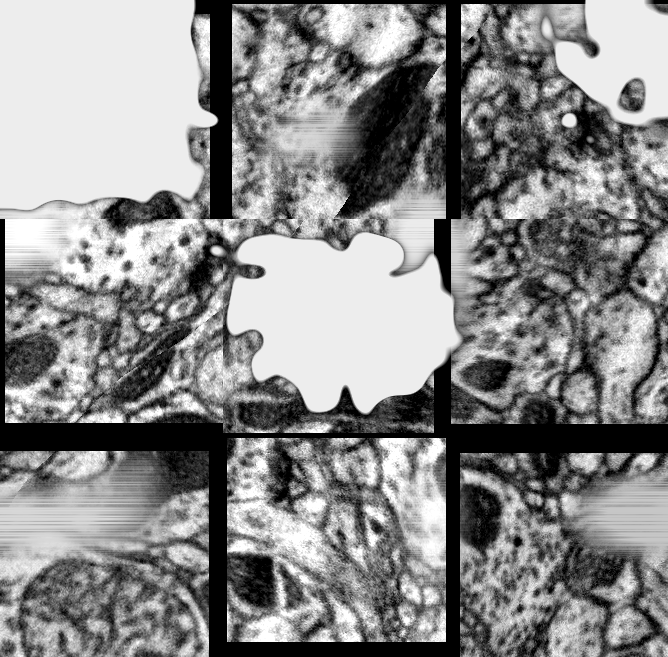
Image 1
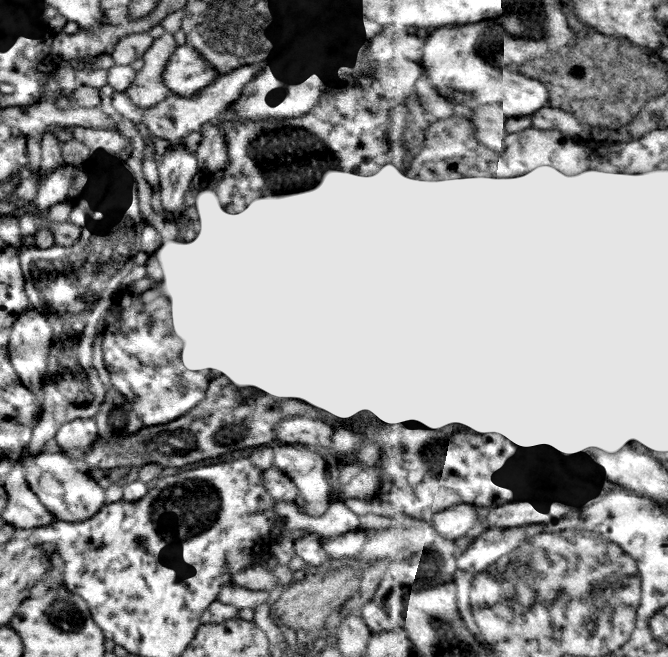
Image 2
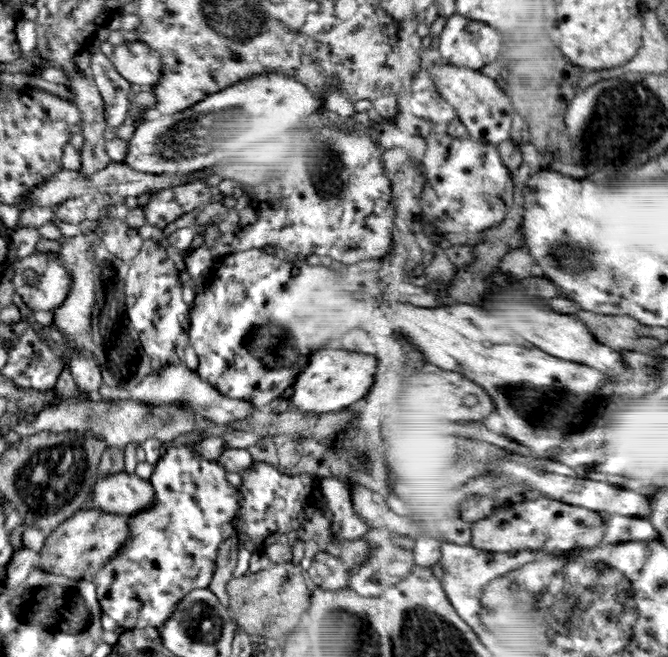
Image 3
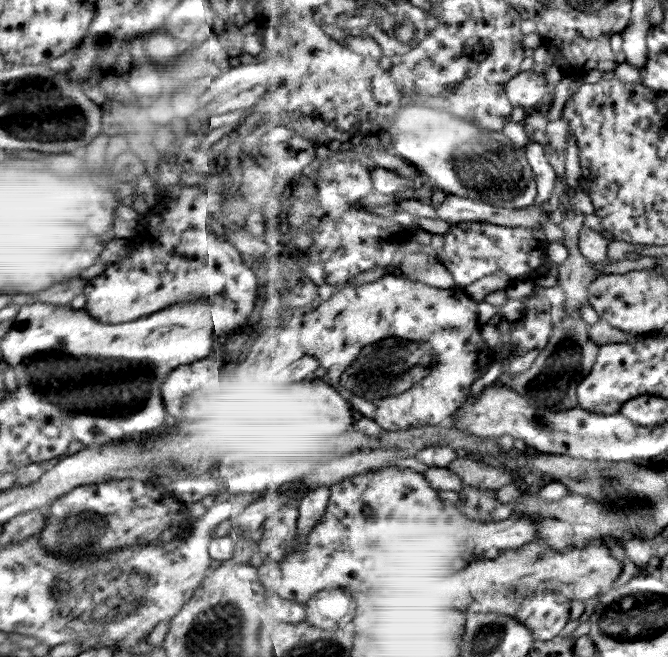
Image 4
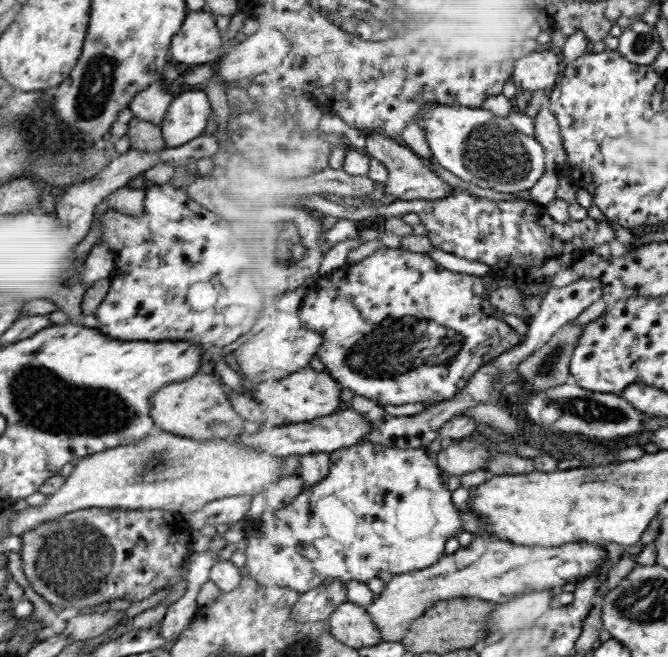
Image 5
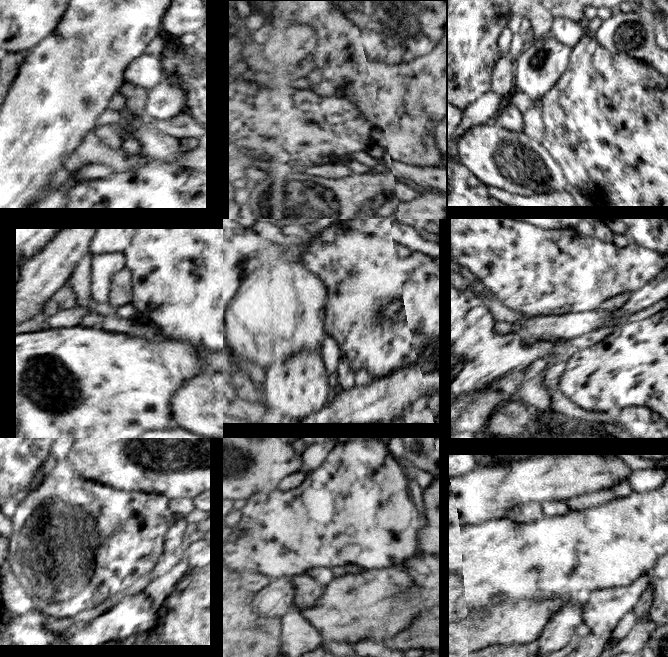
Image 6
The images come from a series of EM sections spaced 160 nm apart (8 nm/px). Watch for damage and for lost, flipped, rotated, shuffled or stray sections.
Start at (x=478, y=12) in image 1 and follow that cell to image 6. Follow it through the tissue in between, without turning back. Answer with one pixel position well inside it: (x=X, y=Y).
(x=545, y=62)

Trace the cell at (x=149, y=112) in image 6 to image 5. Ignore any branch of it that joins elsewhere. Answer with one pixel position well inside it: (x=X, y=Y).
(x=187, y=114)

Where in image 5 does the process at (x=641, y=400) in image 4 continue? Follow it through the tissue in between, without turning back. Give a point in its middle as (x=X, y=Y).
(x=648, y=399)

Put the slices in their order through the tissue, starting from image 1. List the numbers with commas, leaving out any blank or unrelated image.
1, 2, 3, 4, 5, 6

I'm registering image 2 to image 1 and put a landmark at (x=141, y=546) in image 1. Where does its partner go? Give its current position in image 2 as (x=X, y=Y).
(x=513, y=513)

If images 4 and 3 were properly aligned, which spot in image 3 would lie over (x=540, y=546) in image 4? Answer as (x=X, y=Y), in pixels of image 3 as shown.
(x=135, y=527)

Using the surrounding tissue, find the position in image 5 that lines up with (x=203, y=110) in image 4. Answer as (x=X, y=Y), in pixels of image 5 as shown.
(x=206, y=130)

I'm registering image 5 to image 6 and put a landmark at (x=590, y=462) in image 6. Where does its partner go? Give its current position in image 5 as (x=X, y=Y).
(x=600, y=426)

